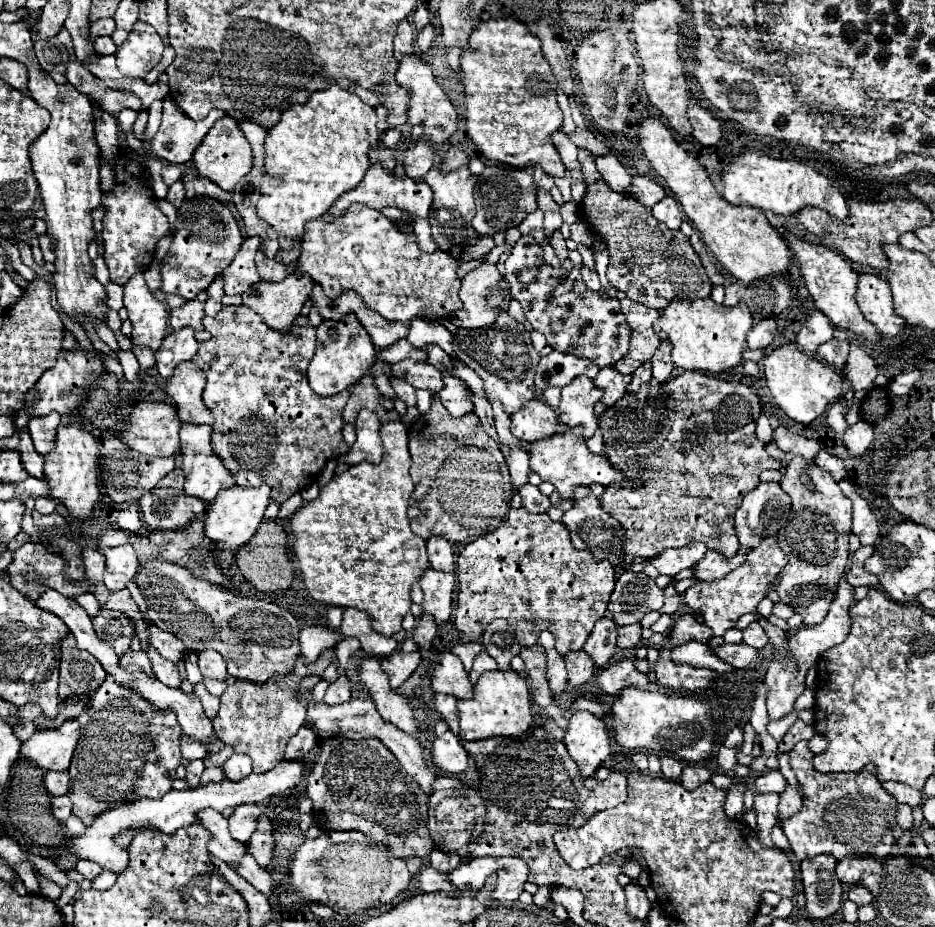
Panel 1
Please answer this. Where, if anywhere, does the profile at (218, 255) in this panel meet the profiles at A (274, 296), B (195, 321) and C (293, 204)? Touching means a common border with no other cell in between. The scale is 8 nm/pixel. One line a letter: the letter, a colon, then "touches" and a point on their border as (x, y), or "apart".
A: apart
B: touches (196, 295)
C: apart

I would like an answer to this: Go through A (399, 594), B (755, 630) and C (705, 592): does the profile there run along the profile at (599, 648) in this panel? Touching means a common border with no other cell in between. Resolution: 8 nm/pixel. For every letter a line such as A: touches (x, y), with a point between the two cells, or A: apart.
A: apart
B: apart
C: apart

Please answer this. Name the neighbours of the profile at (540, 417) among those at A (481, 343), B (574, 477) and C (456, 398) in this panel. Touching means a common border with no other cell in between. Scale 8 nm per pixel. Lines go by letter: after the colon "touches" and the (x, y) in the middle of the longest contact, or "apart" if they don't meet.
A: touches (524, 405)
B: touches (544, 438)
C: apart

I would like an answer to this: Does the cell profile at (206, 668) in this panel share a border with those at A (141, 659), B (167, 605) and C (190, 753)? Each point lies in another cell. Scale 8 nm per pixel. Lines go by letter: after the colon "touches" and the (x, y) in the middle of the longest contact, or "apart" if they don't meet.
A: apart
B: touches (221, 657)
C: apart

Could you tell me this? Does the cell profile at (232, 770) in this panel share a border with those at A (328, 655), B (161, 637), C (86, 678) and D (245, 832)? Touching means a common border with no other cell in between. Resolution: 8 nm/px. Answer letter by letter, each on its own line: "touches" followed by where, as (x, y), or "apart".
A: touches (248, 756)
B: apart
C: apart
D: apart

